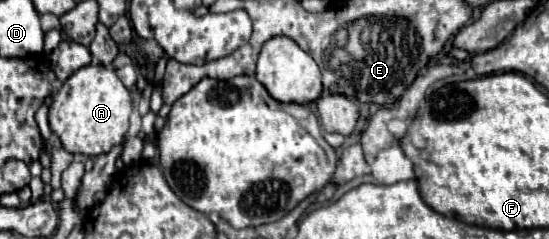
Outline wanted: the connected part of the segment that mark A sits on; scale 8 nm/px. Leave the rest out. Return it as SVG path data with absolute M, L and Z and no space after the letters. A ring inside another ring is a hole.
M86 65L70 75L54 93L48 121L50 129L60 137L66 151L96 157L122 143L124 135L128 133L130 113L130 91L120 81L116 69L108 69L104 65Z

